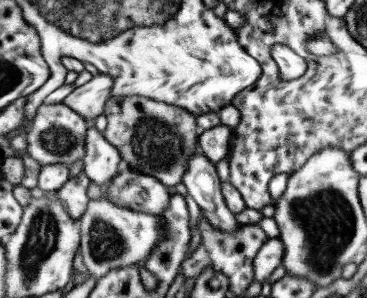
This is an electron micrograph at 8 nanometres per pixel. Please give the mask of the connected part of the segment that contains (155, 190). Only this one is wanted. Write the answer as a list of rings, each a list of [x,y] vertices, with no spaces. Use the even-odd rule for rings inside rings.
[[[124,160],[120,175],[105,185],[103,193],[112,197],[117,205],[152,215],[163,214],[173,196],[168,193],[168,186],[159,179],[132,169]]]

